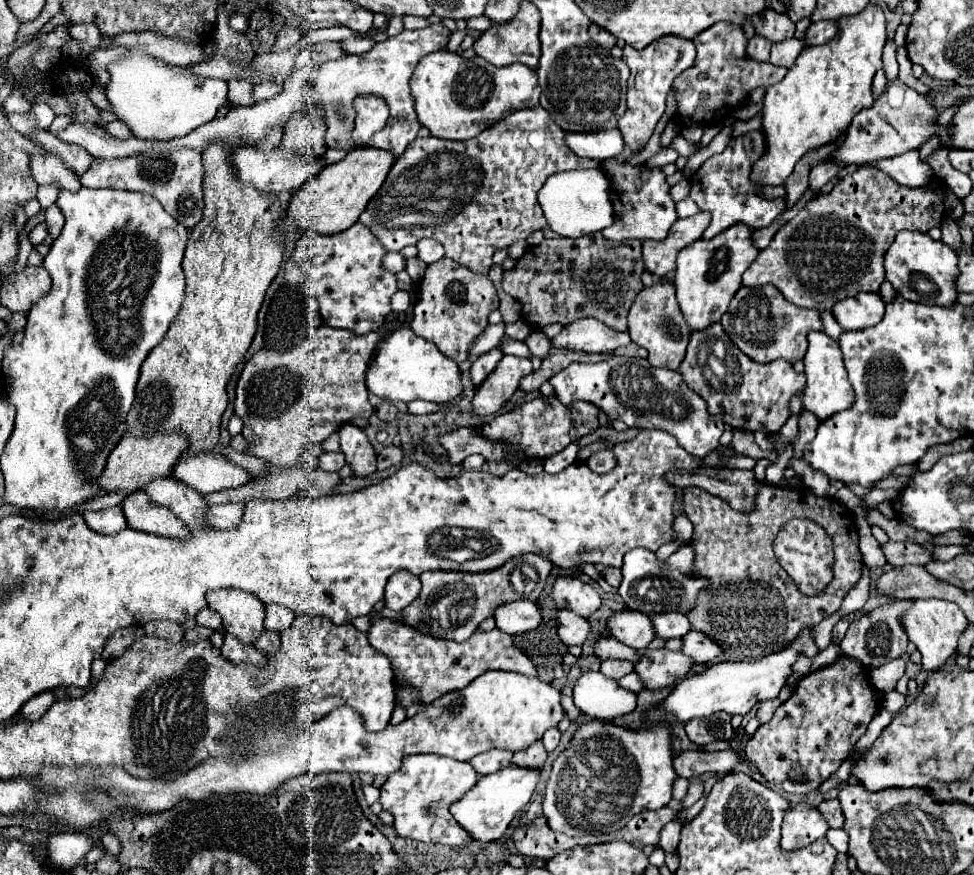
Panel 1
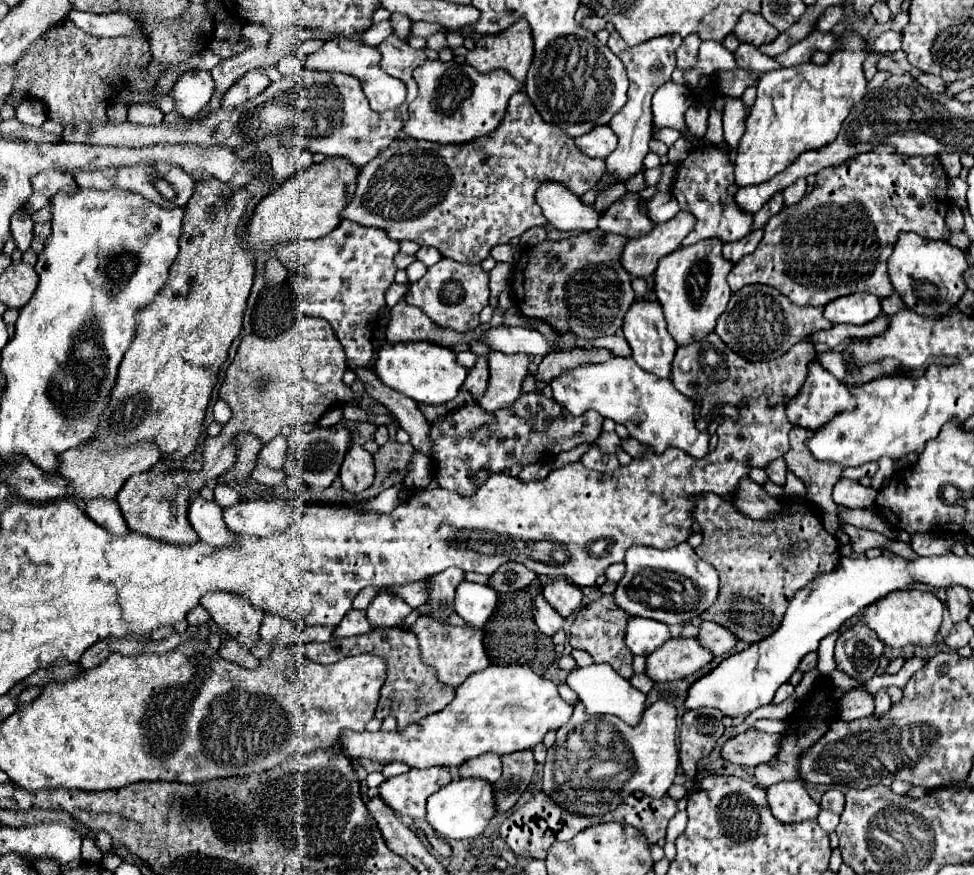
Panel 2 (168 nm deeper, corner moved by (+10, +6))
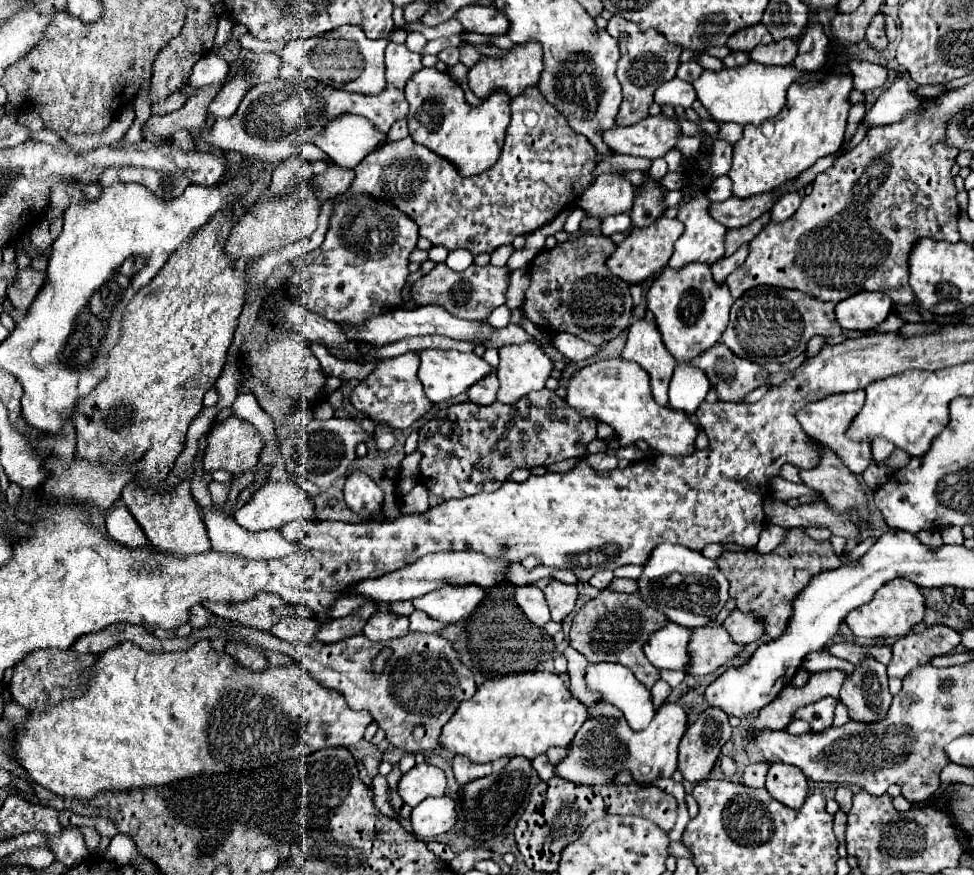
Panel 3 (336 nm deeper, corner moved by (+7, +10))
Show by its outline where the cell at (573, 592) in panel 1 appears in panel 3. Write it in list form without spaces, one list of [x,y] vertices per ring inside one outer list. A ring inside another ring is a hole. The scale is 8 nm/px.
[[[550,580],[544,594],[552,612],[552,620],[556,622],[562,622],[574,610],[578,600],[578,588],[574,584],[564,584],[558,580]]]

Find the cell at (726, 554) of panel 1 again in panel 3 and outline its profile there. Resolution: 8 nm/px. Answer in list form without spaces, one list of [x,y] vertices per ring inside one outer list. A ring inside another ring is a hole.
[[[790,528],[784,542],[780,542],[778,548],[768,554],[760,554],[756,548],[736,554],[722,552],[722,556],[716,558],[716,564],[730,582],[730,598],[736,602],[736,608],[748,614],[756,614],[762,622],[766,638],[772,640],[780,636],[780,632],[784,632],[792,614],[794,596],[808,584],[814,574],[822,572],[822,558],[836,558],[834,562],[838,562],[840,566],[830,540],[818,542],[812,540],[804,532],[804,528]]]

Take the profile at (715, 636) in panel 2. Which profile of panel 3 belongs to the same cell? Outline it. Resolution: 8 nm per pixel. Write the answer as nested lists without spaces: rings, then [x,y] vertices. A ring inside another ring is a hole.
[[[732,610],[722,626],[724,626],[724,630],[728,630],[730,638],[736,644],[750,644],[764,634],[756,616],[740,612],[740,610]]]

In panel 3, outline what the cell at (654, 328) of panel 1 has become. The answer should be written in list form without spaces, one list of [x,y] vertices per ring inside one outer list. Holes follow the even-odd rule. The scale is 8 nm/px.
[[[638,318],[628,328],[628,342],[622,352],[624,360],[638,362],[652,380],[652,394],[660,406],[668,404],[668,384],[676,368],[676,358],[662,344],[654,318]]]

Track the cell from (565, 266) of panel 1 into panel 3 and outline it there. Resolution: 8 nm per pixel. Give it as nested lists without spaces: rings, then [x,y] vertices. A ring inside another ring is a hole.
[[[582,236],[576,240],[568,240],[564,244],[558,244],[552,250],[542,250],[532,260],[532,268],[528,268],[530,286],[526,290],[526,300],[522,306],[526,318],[532,320],[536,326],[546,324],[552,332],[570,332],[594,346],[602,346],[604,342],[624,332],[628,328],[634,302],[630,296],[630,284],[612,276],[610,268],[606,266],[606,258],[614,250],[616,250],[616,244],[612,242],[610,236]]]

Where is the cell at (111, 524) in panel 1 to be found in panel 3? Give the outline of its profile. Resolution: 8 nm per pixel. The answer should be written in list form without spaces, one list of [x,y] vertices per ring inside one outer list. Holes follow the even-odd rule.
[[[120,502],[112,508],[112,512],[106,516],[106,530],[112,540],[136,548],[148,544],[144,532],[140,530],[140,524],[134,520],[134,516],[128,512],[128,508]]]

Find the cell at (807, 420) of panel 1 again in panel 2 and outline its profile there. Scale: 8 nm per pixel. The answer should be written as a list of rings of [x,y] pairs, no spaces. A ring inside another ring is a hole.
[[[795,426],[789,434],[791,450],[785,454],[785,462],[789,470],[807,486],[807,500],[831,500],[833,486],[841,480],[841,464],[825,464],[821,460],[813,460],[813,454],[807,448],[807,440],[813,432]]]

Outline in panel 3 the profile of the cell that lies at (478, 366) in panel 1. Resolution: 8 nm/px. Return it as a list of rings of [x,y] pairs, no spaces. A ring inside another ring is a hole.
[[[490,372],[476,384],[468,388],[468,396],[476,404],[492,404],[496,400],[496,388],[498,388],[498,378],[496,372]]]

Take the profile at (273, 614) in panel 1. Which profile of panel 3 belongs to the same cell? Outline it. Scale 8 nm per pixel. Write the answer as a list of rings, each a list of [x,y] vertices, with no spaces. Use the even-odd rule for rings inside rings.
[[[284,618],[284,620],[278,620],[272,628],[270,628],[270,634],[272,636],[278,636],[282,640],[288,640],[288,642],[300,642],[300,644],[308,644],[314,640],[316,632],[318,632],[320,624],[310,618],[310,620],[302,620],[302,618]]]

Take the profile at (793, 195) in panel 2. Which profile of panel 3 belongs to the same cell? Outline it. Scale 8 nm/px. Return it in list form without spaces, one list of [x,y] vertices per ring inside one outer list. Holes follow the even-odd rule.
[[[798,192],[784,194],[772,208],[772,220],[788,220],[796,212],[800,202],[802,202],[802,198]]]

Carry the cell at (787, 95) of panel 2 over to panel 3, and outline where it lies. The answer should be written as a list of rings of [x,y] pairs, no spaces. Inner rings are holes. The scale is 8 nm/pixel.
[[[844,74],[840,78],[840,86],[828,86],[822,80],[808,80],[804,84],[800,82],[792,82],[788,88],[788,96],[786,96],[786,106],[780,110],[780,114],[776,116],[776,130],[772,136],[764,136],[762,126],[756,124],[746,124],[744,126],[744,136],[734,144],[734,160],[732,160],[732,170],[728,172],[728,176],[732,178],[732,192],[738,198],[748,198],[760,192],[770,192],[776,186],[780,186],[784,180],[790,180],[792,176],[802,174],[804,170],[808,170],[818,158],[834,154],[840,150],[842,140],[844,140],[844,132],[846,132],[846,120],[848,120],[848,112],[850,112],[850,94],[854,90],[854,76],[852,74]]]

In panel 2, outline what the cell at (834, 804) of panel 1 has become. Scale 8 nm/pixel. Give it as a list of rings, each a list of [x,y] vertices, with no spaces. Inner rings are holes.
[[[829,790],[823,794],[821,798],[821,804],[819,804],[823,810],[831,810],[835,814],[841,814],[843,808],[845,808],[845,794],[839,792],[839,790]]]

